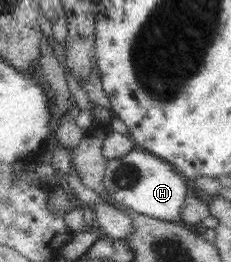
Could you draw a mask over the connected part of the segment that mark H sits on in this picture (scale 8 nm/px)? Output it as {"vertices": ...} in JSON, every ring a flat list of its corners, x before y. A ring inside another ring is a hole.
{"vertices":[[137,148,118,159,109,160,102,179,107,202,111,200,115,205,124,205,139,215,170,223,179,222,180,208,190,191,190,183,169,163]]}

